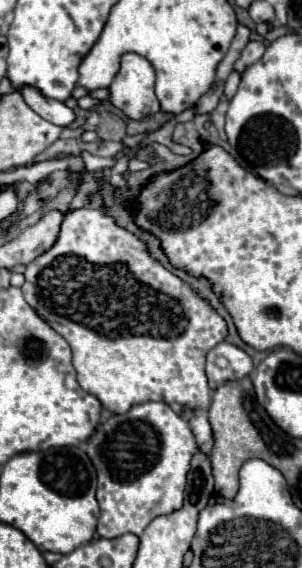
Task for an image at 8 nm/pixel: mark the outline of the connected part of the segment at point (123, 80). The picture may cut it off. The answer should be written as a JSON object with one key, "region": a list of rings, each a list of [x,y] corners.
{"region":[[[121,55],[121,67],[109,85],[109,103],[121,109],[129,119],[147,119],[159,111],[153,91],[155,71],[151,63],[137,55]]]}

